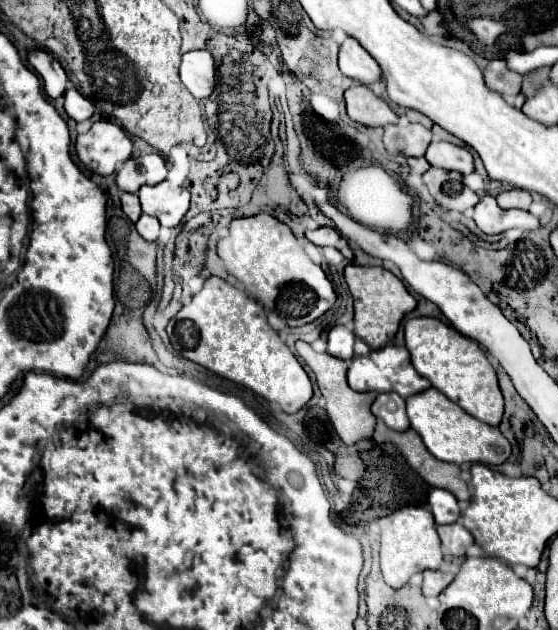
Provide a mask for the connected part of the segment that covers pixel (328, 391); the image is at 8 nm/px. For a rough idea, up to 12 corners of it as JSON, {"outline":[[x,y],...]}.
{"outline":[[296,341],[346,445],[370,439],[376,393],[346,383],[348,363]]}

